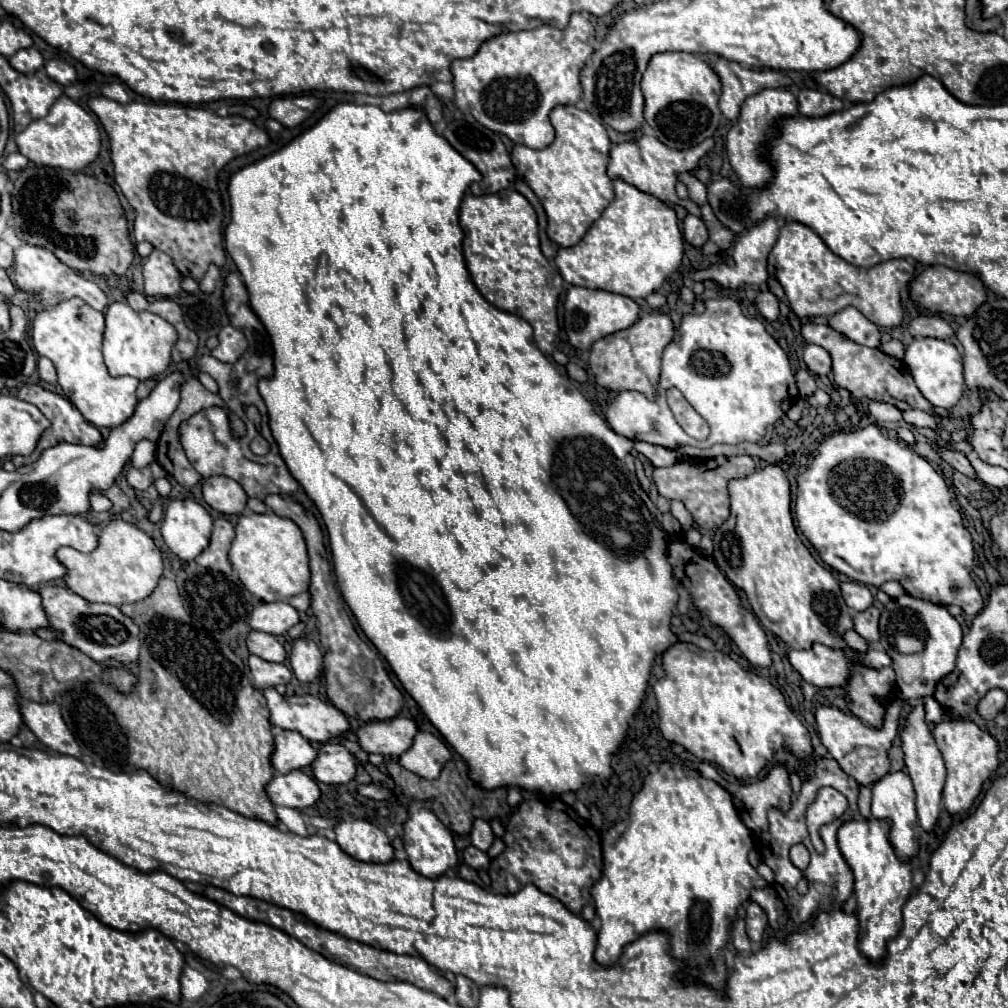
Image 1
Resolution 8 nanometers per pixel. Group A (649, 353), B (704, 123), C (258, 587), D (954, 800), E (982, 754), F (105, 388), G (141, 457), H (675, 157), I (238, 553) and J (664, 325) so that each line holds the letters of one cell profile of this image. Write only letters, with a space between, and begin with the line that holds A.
A J
B
C I
D E
F
G
H

